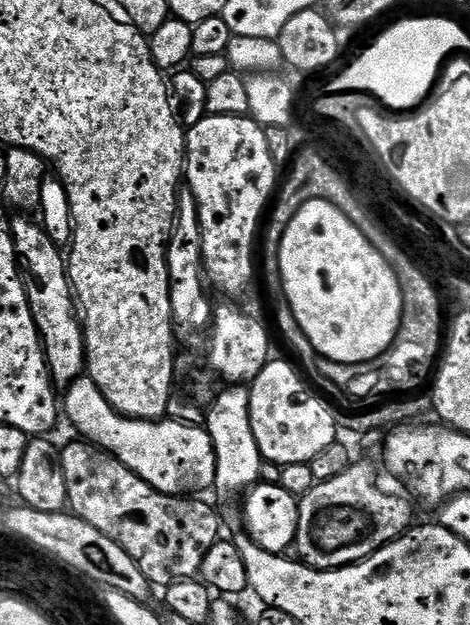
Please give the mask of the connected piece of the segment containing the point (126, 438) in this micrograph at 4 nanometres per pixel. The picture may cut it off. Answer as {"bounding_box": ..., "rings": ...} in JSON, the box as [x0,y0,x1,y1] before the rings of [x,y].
{"bounding_box":[64,374,216,497],"rings":[[[85,374],[79,376],[65,392],[64,416],[82,435],[79,437],[113,454],[120,462],[124,462],[124,466],[128,466],[128,470],[132,470],[132,474],[144,478],[148,486],[169,496],[184,497],[202,494],[205,488],[213,489],[216,454],[205,427],[173,418],[134,420],[131,416],[122,416]]]}

